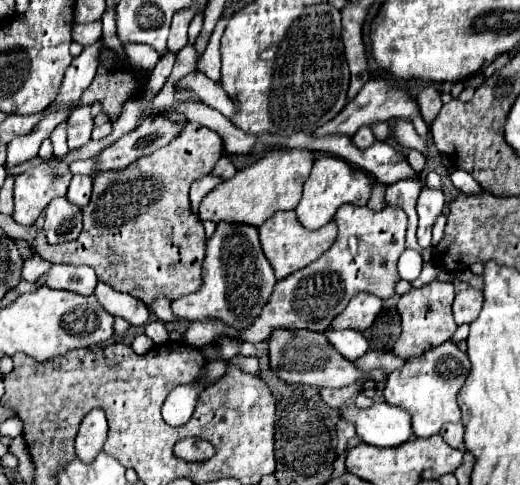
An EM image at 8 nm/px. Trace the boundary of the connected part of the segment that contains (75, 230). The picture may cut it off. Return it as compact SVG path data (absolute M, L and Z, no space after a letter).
M55 198L45 210L43 234L47 244L61 244L75 240L81 234L81 208L71 204L67 198Z

